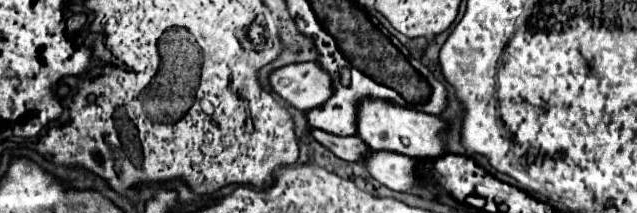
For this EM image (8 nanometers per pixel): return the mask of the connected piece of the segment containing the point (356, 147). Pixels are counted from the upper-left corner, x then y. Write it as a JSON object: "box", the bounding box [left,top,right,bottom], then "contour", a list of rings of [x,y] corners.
{"box":[311,127,367,161],"contour":[[[311,127],[311,135],[323,147],[327,147],[329,151],[333,151],[337,157],[341,157],[345,161],[361,161],[367,151],[367,145],[357,135],[355,137],[335,137],[335,135],[323,133],[321,129],[315,129],[315,127]]]}

